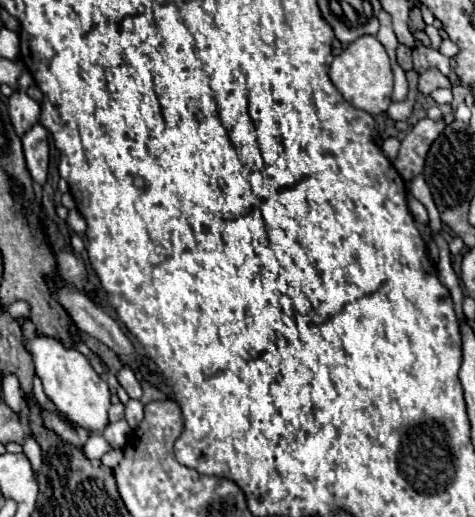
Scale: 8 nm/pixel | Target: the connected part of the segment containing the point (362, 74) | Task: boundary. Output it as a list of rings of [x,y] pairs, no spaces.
[[[361,36],[359,40],[349,44],[347,50],[335,56],[329,70],[329,78],[351,106],[365,110],[373,116],[387,112],[393,92],[393,72],[391,72],[389,56],[383,44],[375,36]]]

